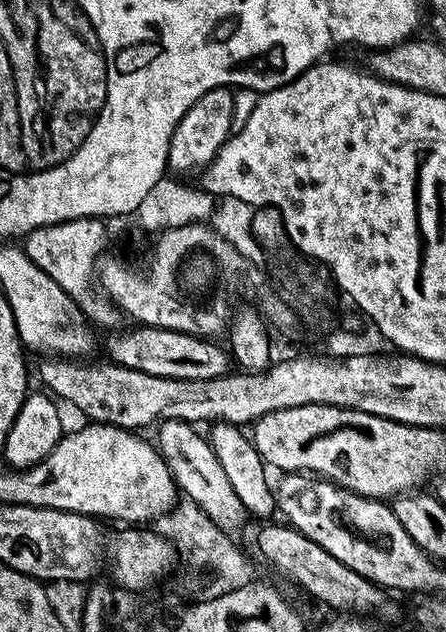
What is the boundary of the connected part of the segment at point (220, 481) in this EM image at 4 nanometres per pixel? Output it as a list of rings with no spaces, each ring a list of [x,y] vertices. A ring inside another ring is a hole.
[[[169,420],[162,421],[158,426],[159,435],[155,438],[158,453],[168,465],[173,481],[178,490],[186,497],[197,503],[200,510],[210,519],[220,533],[230,538],[237,538],[243,527],[243,521],[248,520],[248,513],[240,503],[239,497],[232,490],[223,467],[216,459],[214,449],[208,440],[194,430],[190,422]]]

